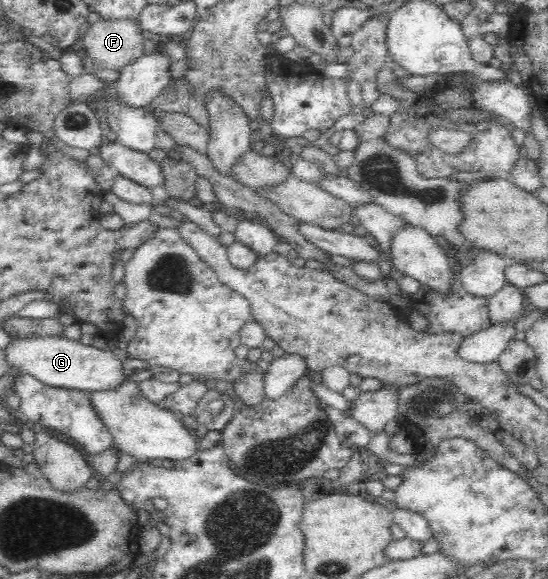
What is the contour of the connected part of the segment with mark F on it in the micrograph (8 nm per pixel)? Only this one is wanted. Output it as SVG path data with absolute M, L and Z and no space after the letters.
M100 18L97 22L88 25L84 33L81 40L92 55L91 59L84 62L87 69L121 71L123 67L145 53L144 44L148 35L145 34L138 20L132 18Z

